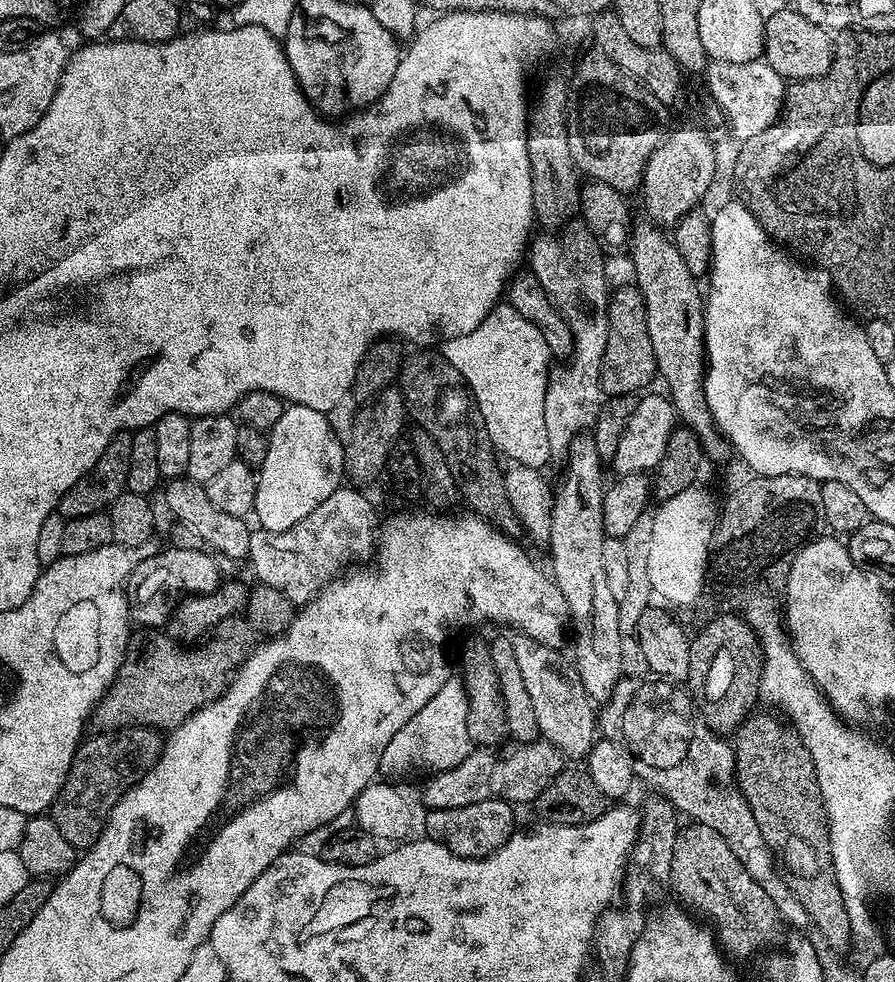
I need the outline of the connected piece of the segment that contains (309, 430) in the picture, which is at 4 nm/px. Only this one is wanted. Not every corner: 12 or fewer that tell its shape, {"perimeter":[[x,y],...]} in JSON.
{"perimeter":[[285,407],[267,433],[254,517],[290,530],[342,486],[329,417]]}

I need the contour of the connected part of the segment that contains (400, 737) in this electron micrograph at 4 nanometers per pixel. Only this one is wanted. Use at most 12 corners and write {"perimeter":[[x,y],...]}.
{"perimeter":[[463,679],[410,718],[380,772],[435,774],[470,751]]}

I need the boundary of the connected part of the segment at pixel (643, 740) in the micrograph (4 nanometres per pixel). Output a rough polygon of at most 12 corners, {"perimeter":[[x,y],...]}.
{"perimeter":[[622,678],[598,720],[677,813],[726,838],[785,925],[808,928],[679,683]]}

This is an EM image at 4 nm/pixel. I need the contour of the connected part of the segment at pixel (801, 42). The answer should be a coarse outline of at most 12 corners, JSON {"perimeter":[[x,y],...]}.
{"perimeter":[[785,6],[764,21],[763,59],[785,81],[818,78],[829,29]]}

